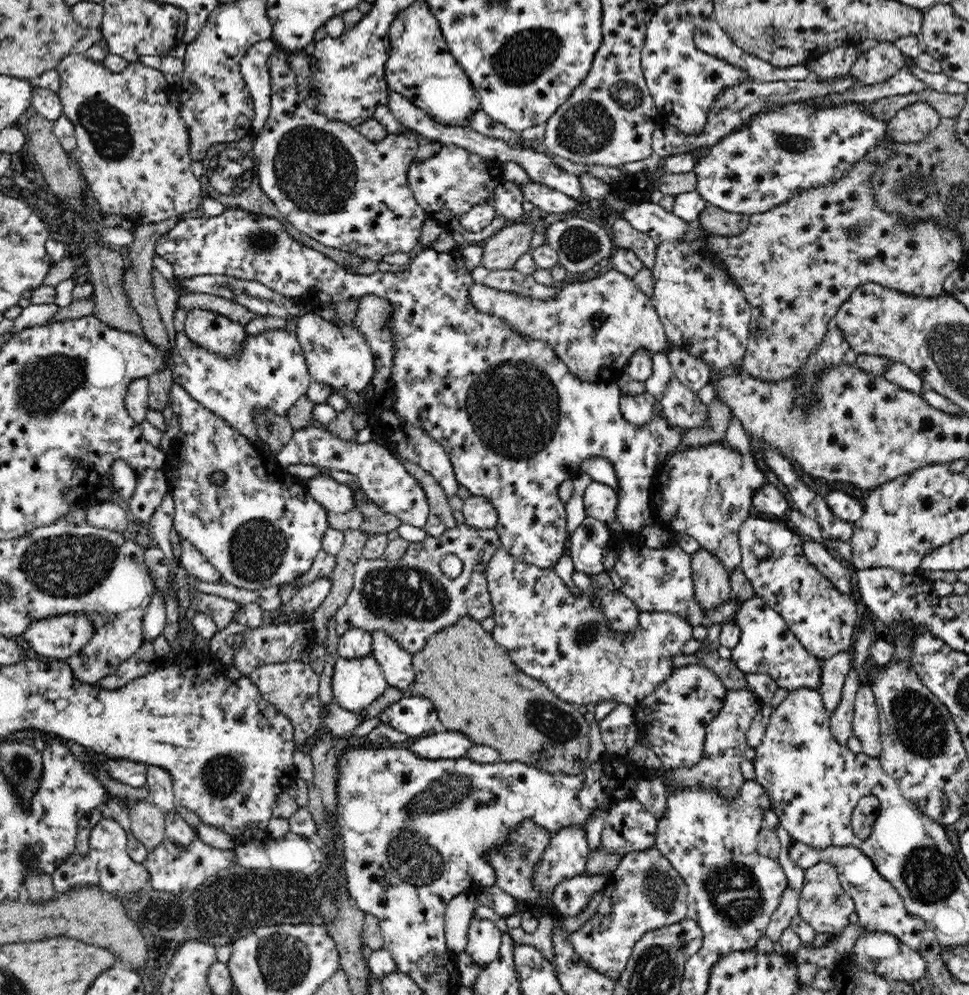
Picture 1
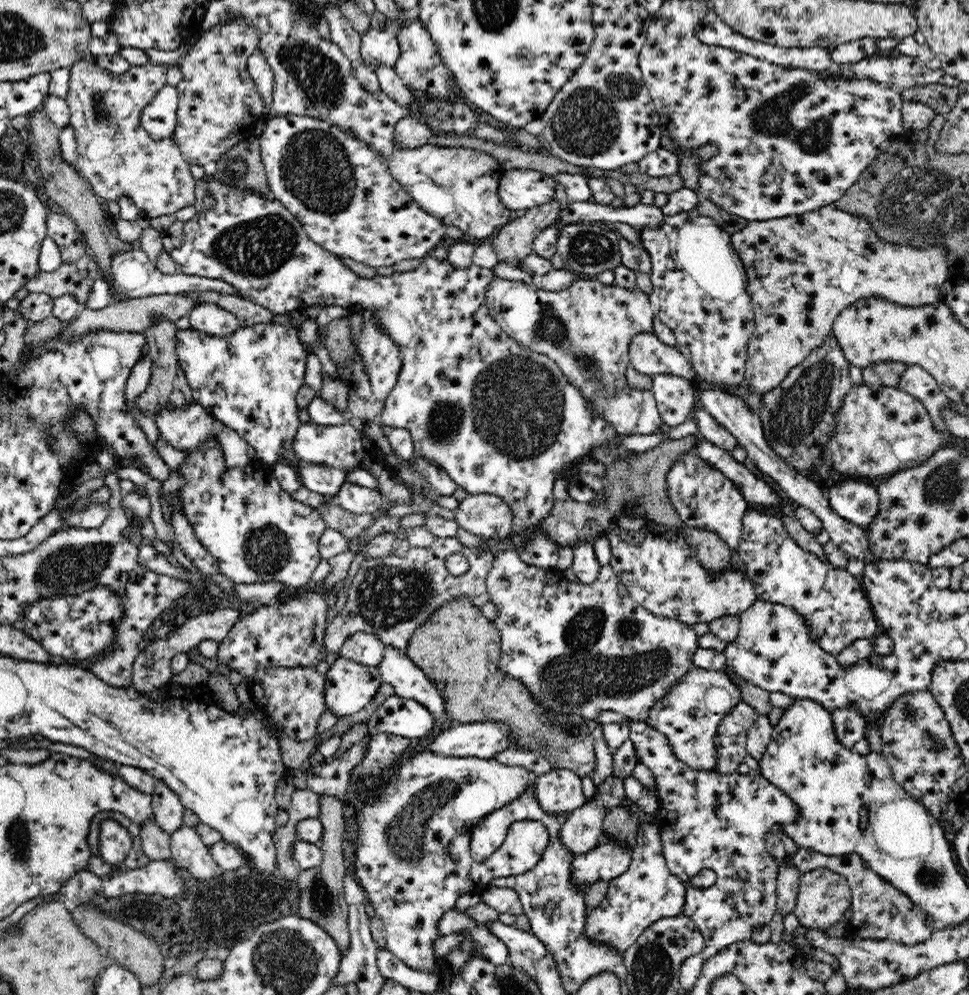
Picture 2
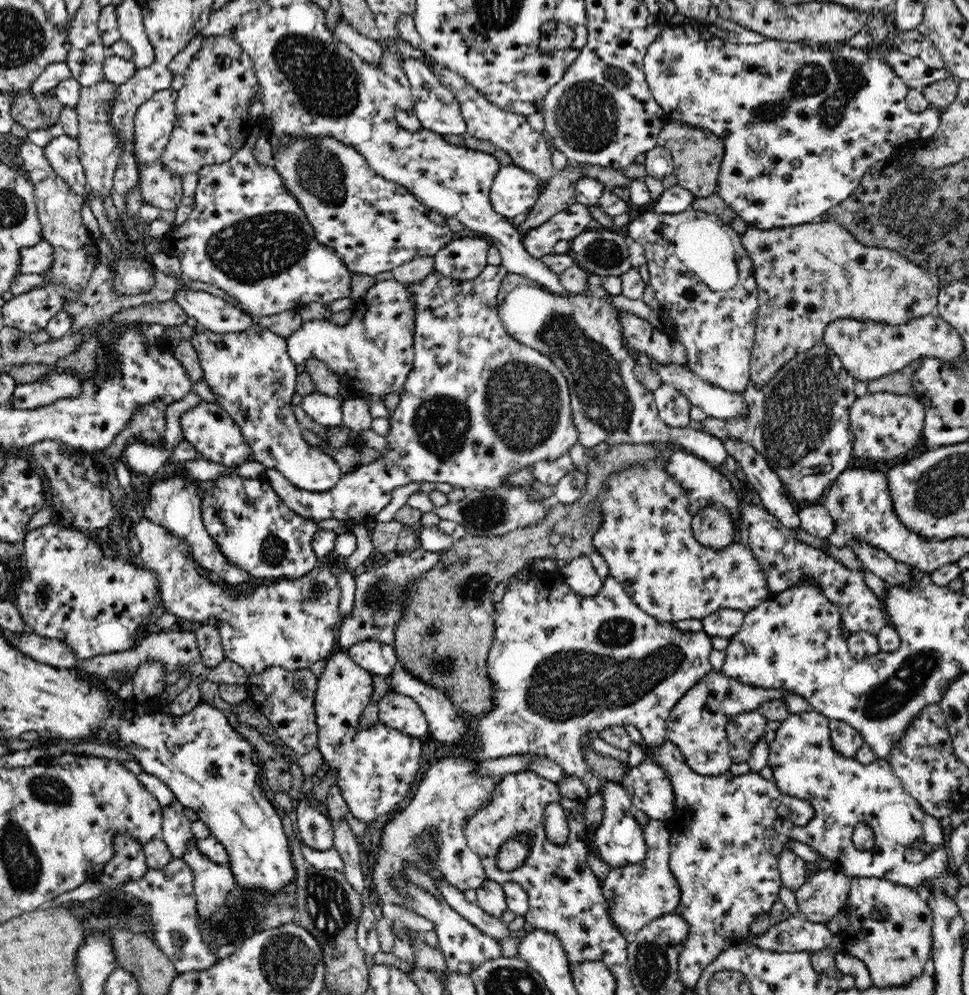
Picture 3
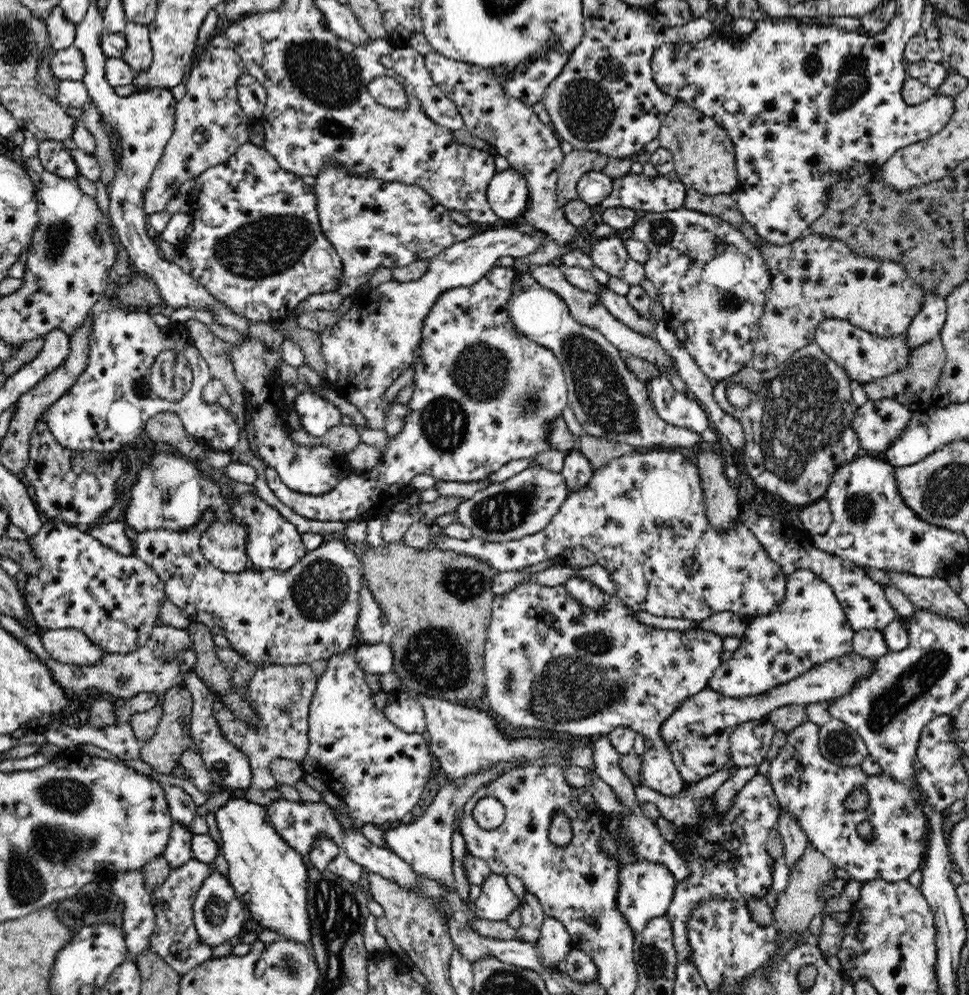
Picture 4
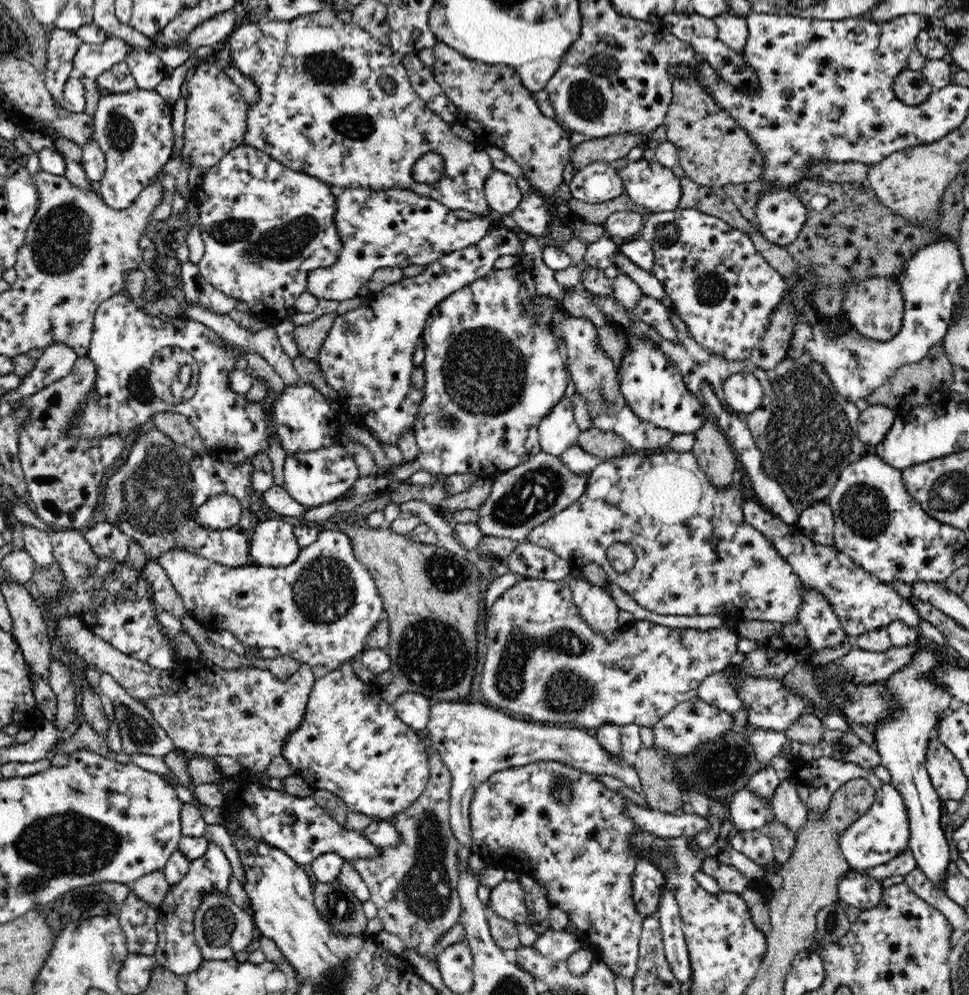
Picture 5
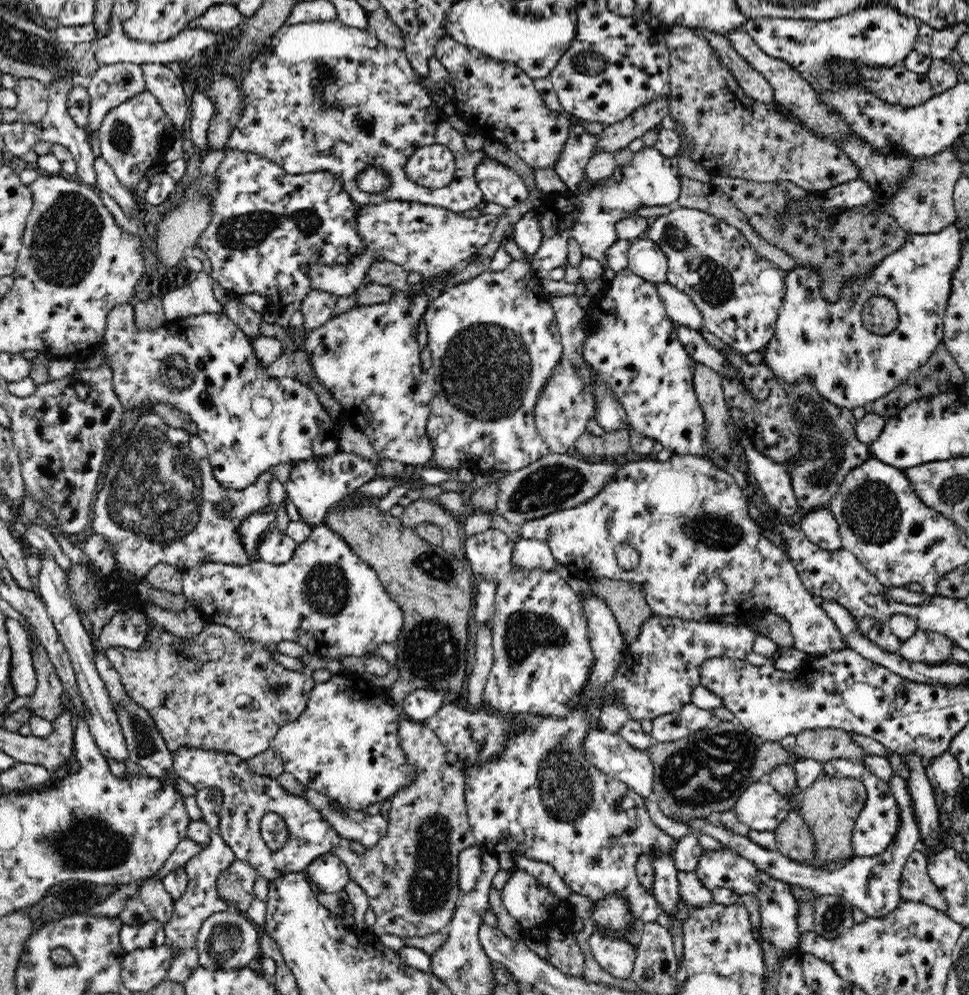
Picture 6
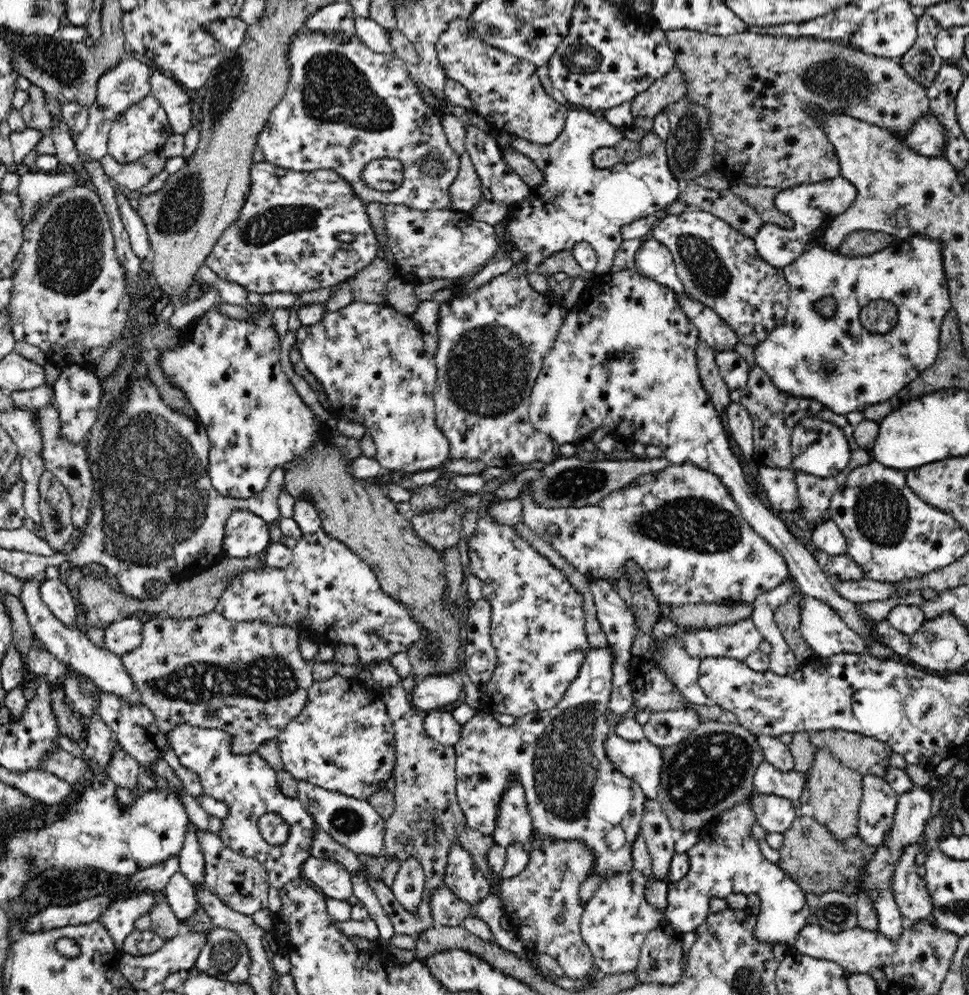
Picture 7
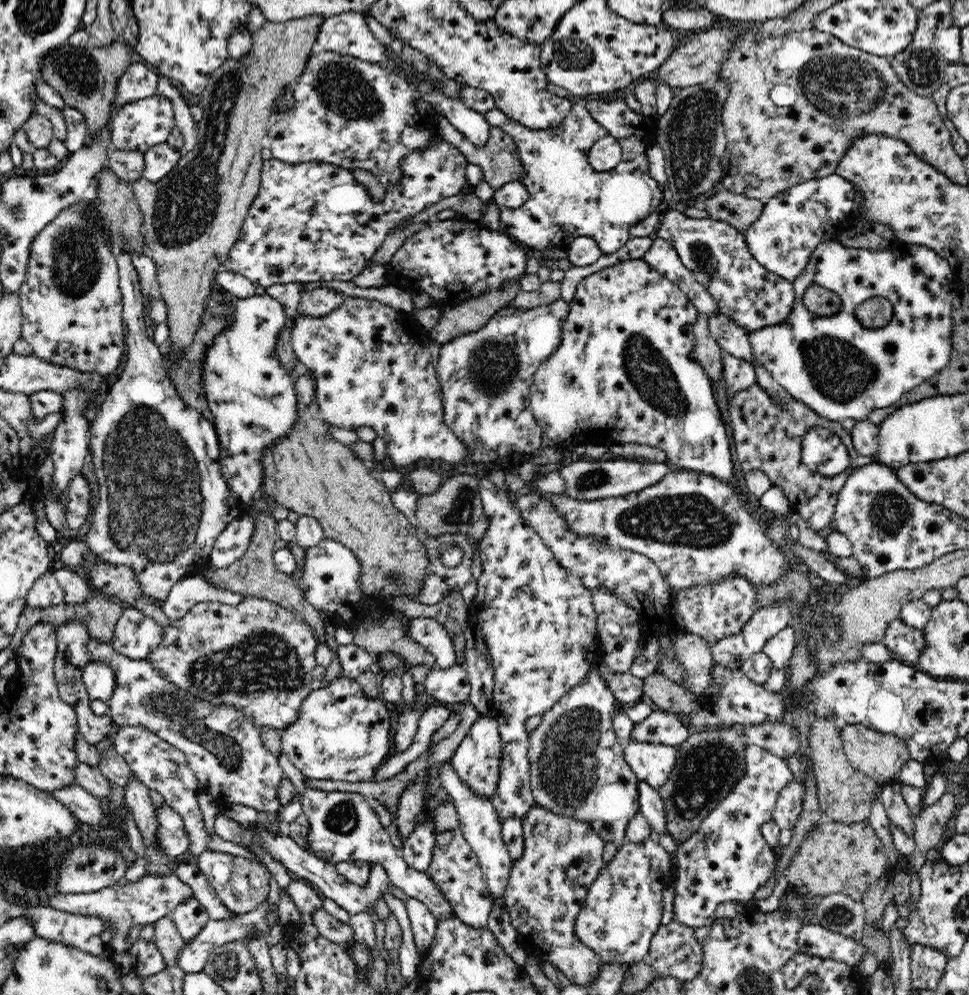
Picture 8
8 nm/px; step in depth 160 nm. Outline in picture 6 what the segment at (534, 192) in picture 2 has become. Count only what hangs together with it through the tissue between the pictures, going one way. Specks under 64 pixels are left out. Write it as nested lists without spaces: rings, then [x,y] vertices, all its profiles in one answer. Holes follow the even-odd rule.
[[[488,156],[482,158],[482,162],[476,168],[475,180],[477,186],[483,192],[484,200],[500,204],[500,206],[504,206],[505,208],[510,208],[524,202],[529,197],[529,192],[532,189],[526,187],[524,180],[516,172]]]

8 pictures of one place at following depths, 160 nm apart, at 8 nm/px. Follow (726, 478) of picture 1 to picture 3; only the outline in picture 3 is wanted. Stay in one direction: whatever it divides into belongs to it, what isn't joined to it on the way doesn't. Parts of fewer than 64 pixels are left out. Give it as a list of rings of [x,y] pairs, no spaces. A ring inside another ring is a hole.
[[[686,450],[672,451],[667,457],[667,471],[681,484],[686,493],[687,503],[691,506],[694,514],[710,502],[719,502],[732,515],[734,521],[738,519],[740,502],[738,502],[728,479],[716,471],[713,465]]]

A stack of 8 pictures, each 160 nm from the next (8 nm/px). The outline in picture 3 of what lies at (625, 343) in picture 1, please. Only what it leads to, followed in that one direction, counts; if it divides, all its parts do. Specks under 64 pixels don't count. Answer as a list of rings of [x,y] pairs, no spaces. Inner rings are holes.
[[[508,273],[506,277],[503,278],[502,284],[500,285],[500,292],[497,296],[498,301],[498,315],[502,320],[504,328],[508,331],[508,334],[511,334],[518,342],[525,344],[526,346],[532,347],[534,350],[540,351],[542,354],[548,355],[548,358],[552,359],[552,362],[563,372],[563,375],[567,378],[567,384],[569,385],[569,395],[571,396],[571,409],[572,409],[572,421],[574,421],[574,426],[576,426],[576,432],[578,433],[578,440],[583,444],[586,449],[592,449],[597,444],[601,442],[606,442],[609,445],[612,444],[650,444],[655,442],[660,447],[673,446],[675,444],[680,444],[684,450],[688,453],[693,453],[700,459],[707,461],[710,465],[715,465],[716,467],[720,464],[724,464],[729,452],[726,450],[724,443],[715,436],[712,436],[710,433],[705,433],[700,431],[693,425],[680,428],[680,427],[671,427],[668,426],[660,417],[659,410],[657,409],[657,404],[655,403],[655,398],[653,391],[648,390],[642,382],[639,381],[639,378],[634,374],[633,369],[635,368],[636,362],[630,357],[630,353],[624,347],[624,340],[622,334],[622,327],[618,323],[619,310],[615,307],[613,308],[612,303],[608,305],[608,296],[609,292],[603,287],[602,277],[596,274],[590,274],[588,277],[589,282],[589,293],[580,293],[575,295],[566,295],[562,296],[549,290],[546,290],[544,287],[541,287],[538,283],[525,276],[520,274]]]

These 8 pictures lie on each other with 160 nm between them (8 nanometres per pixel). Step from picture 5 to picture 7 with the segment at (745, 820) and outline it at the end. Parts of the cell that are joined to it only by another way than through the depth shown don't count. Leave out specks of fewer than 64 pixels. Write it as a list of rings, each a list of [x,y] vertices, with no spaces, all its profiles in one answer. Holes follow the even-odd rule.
[[[762,796],[755,799],[753,810],[760,824],[768,833],[784,834],[791,827],[794,819],[799,816],[797,807],[784,796]]]

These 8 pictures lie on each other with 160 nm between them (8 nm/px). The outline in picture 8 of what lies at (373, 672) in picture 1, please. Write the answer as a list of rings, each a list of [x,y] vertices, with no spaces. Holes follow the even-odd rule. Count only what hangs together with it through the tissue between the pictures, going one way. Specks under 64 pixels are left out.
[[[340,676],[304,699],[296,722],[282,730],[281,752],[306,777],[316,780],[368,782],[390,750],[390,712],[381,698],[367,698],[360,683]]]

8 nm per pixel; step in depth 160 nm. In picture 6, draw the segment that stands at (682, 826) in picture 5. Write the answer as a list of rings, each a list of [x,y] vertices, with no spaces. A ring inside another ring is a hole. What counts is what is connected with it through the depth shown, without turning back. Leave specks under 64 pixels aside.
[[[896,773],[889,784],[892,795],[898,804],[900,822],[898,822],[898,832],[892,838],[892,842],[886,846],[886,850],[878,856],[854,856],[836,867],[834,870],[826,870],[810,864],[802,864],[793,861],[780,854],[780,851],[771,851],[762,846],[758,846],[748,837],[728,831],[722,827],[714,825],[713,817],[694,818],[690,826],[694,828],[695,835],[708,834],[712,838],[719,840],[721,844],[729,846],[732,850],[743,854],[744,858],[752,860],[755,865],[768,874],[776,877],[780,881],[788,882],[792,885],[800,886],[818,897],[822,895],[834,895],[845,898],[854,908],[863,910],[870,918],[887,917],[898,905],[901,900],[899,888],[901,884],[901,874],[910,856],[914,852],[916,844],[921,840],[919,826],[913,809],[912,795],[910,795],[907,779],[901,774]]]

